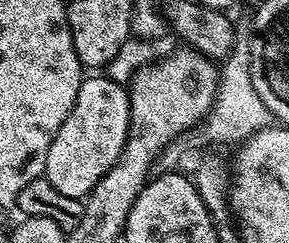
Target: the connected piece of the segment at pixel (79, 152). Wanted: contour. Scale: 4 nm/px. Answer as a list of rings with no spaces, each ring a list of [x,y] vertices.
[[[91,74],[77,90],[77,102],[57,130],[47,155],[45,179],[61,194],[85,198],[117,163],[131,125],[131,97],[128,89],[107,74]]]

